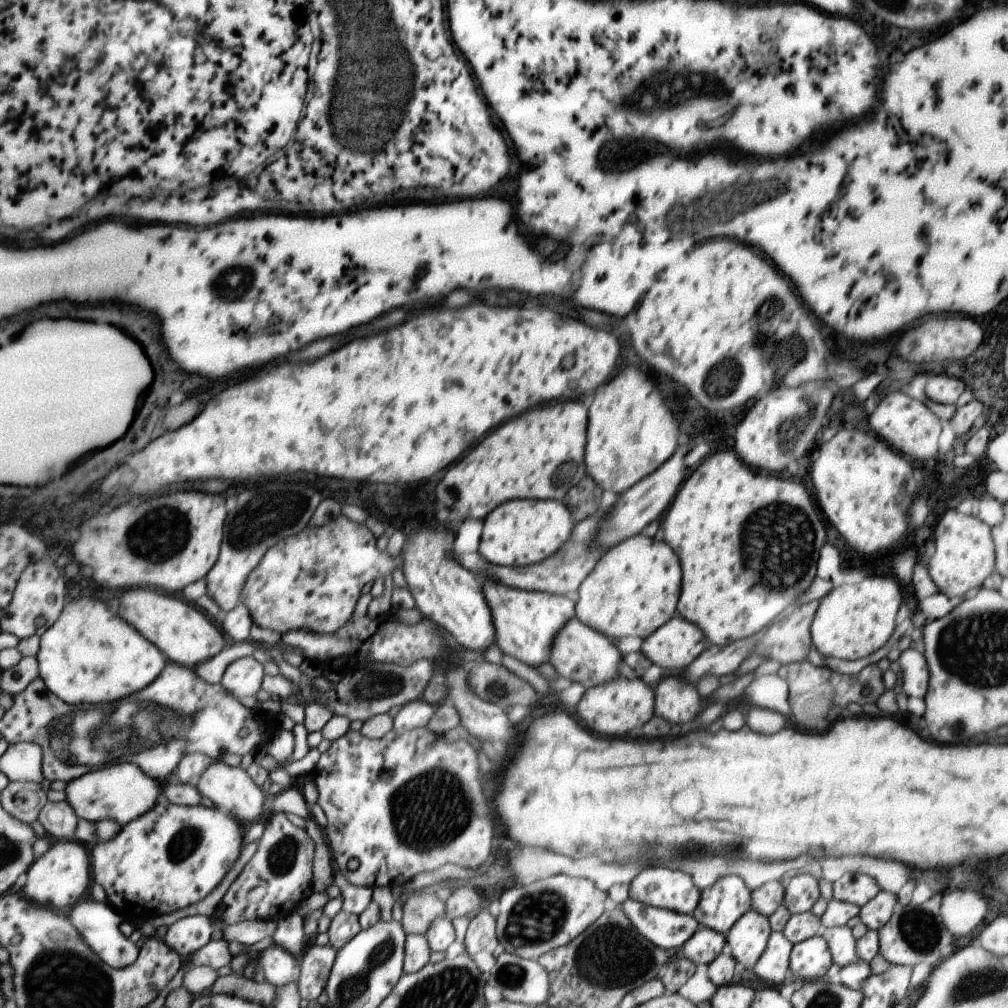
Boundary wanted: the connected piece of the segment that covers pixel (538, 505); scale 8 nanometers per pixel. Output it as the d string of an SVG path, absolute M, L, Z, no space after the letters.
M515 500L503 502L491 518L483 518L478 554L491 564L522 567L539 564L553 554L569 538L573 522L561 501Z

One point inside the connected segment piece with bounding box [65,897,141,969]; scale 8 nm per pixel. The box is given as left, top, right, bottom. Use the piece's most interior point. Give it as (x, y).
(98, 922)

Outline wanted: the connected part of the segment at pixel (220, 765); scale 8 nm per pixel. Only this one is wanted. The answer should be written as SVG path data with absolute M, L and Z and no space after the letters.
M220 759L215 760L203 772L197 788L203 796L208 797L212 801L213 805L241 822L247 822L249 825L253 824L263 815L263 804L265 804L266 800L270 799L267 793L253 782L253 778L245 772L245 769L243 770L239 766L229 766L229 764L225 764Z

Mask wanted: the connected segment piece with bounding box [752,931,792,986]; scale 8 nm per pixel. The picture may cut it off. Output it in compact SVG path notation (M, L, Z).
M782 931L771 932L765 952L755 962L752 970L768 986L781 982L787 972L791 947L792 944L783 936Z

